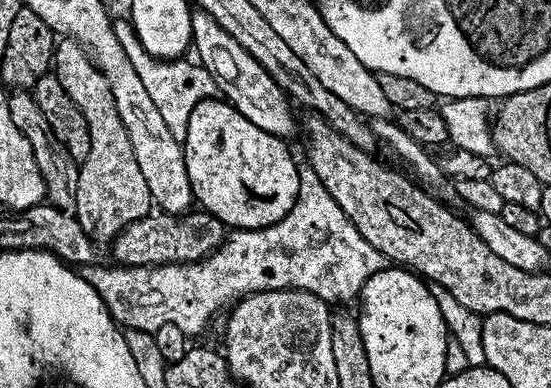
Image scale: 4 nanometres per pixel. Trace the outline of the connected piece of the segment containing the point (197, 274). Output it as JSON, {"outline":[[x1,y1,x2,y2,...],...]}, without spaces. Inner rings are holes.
{"outline":[[308,164,298,165,297,171,299,192,291,212,287,212,283,220,264,226,262,230,233,230,212,254,200,262,176,262,148,269,120,264,85,264,80,267,80,276,87,280,87,284,91,284,91,288,95,288,99,300,103,300,107,312,118,326,142,330,145,336,152,336,159,328,163,328,163,324,175,324,183,328,187,336,201,334,221,309,224,311,230,304,249,294,258,294,260,290,306,290,330,304,349,302,352,298,354,301,367,280,386,269,387,260,374,246,367,244,367,240,363,240,359,228,355,228,343,208,331,200,331,192,323,188,323,180,315,176]]}

